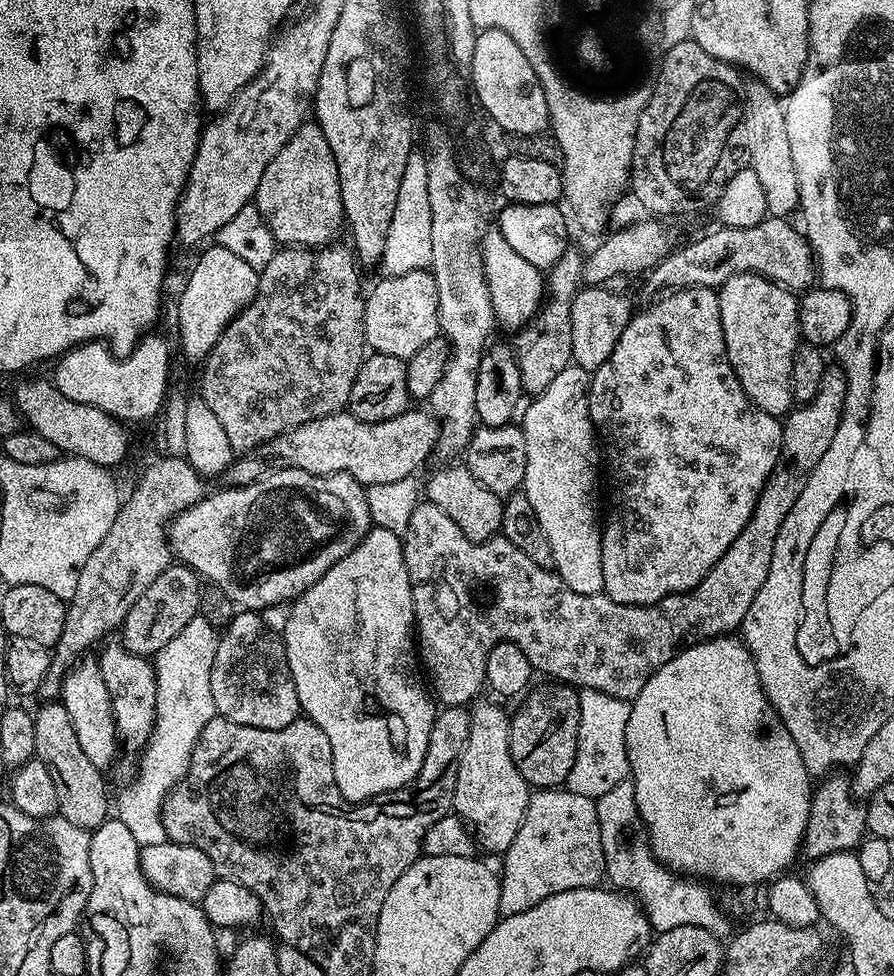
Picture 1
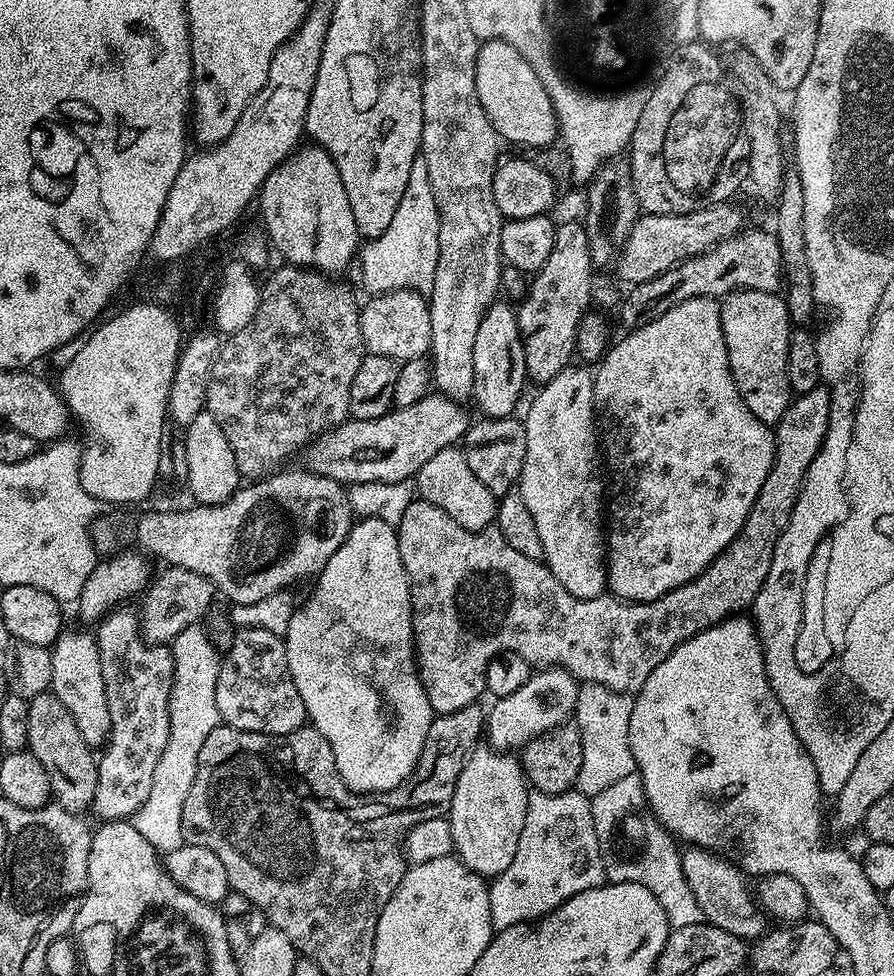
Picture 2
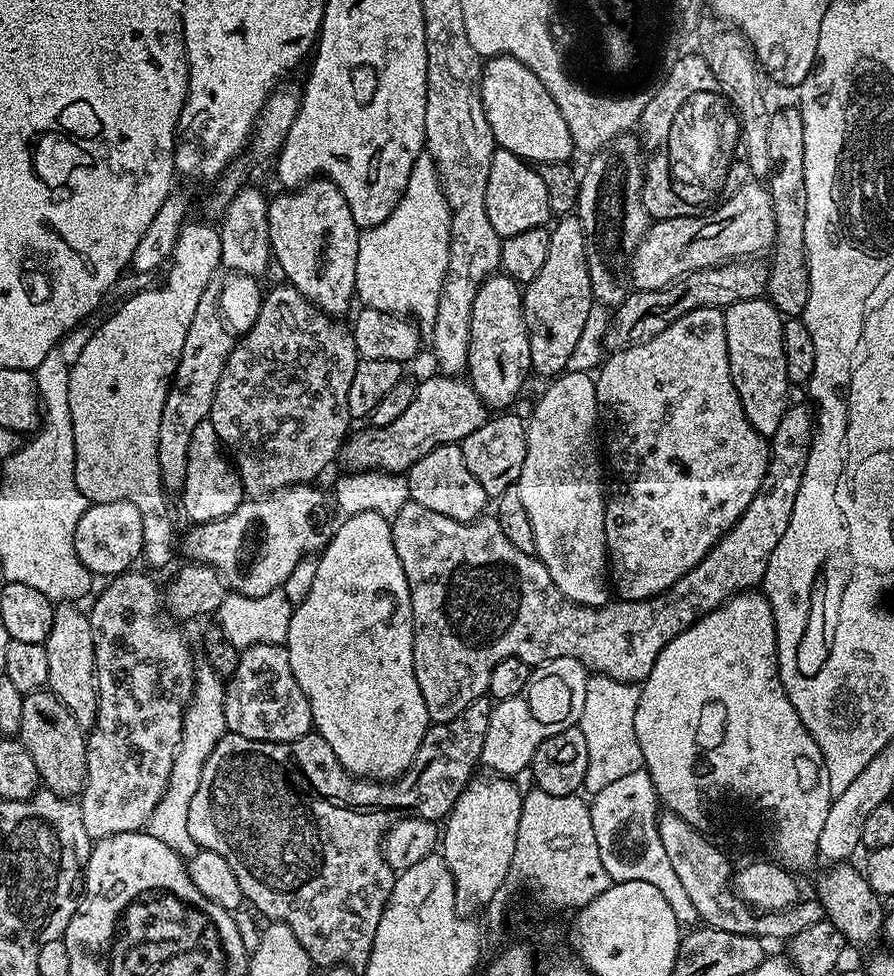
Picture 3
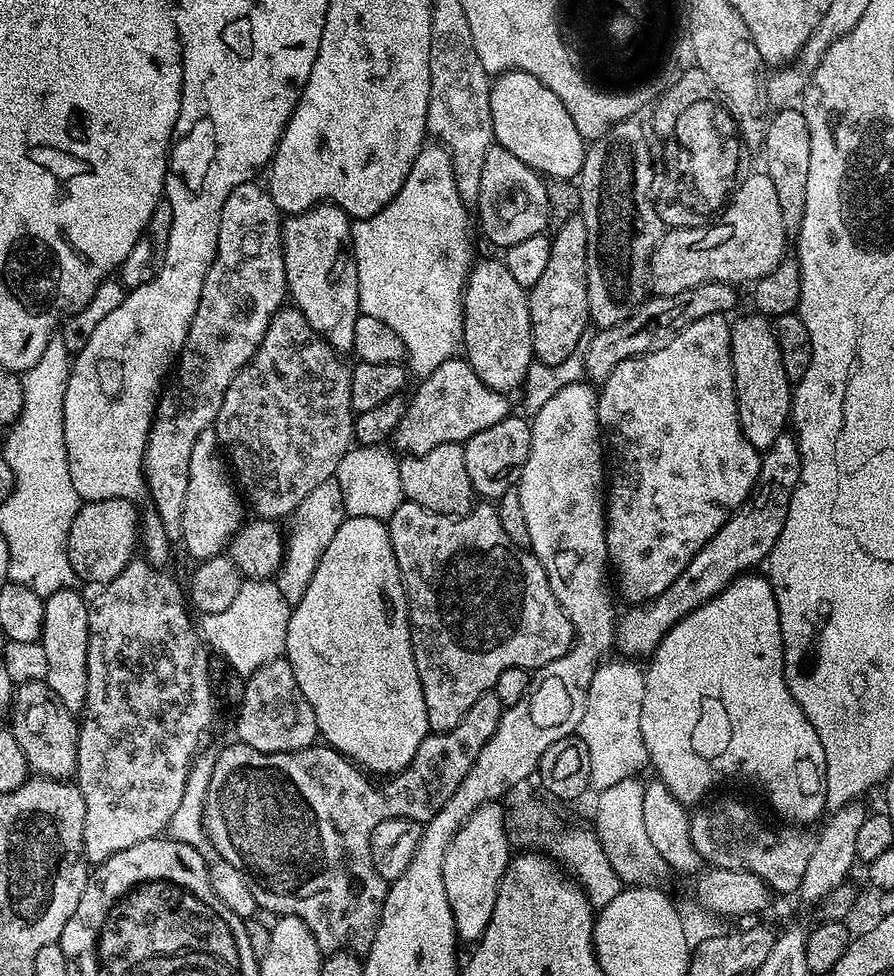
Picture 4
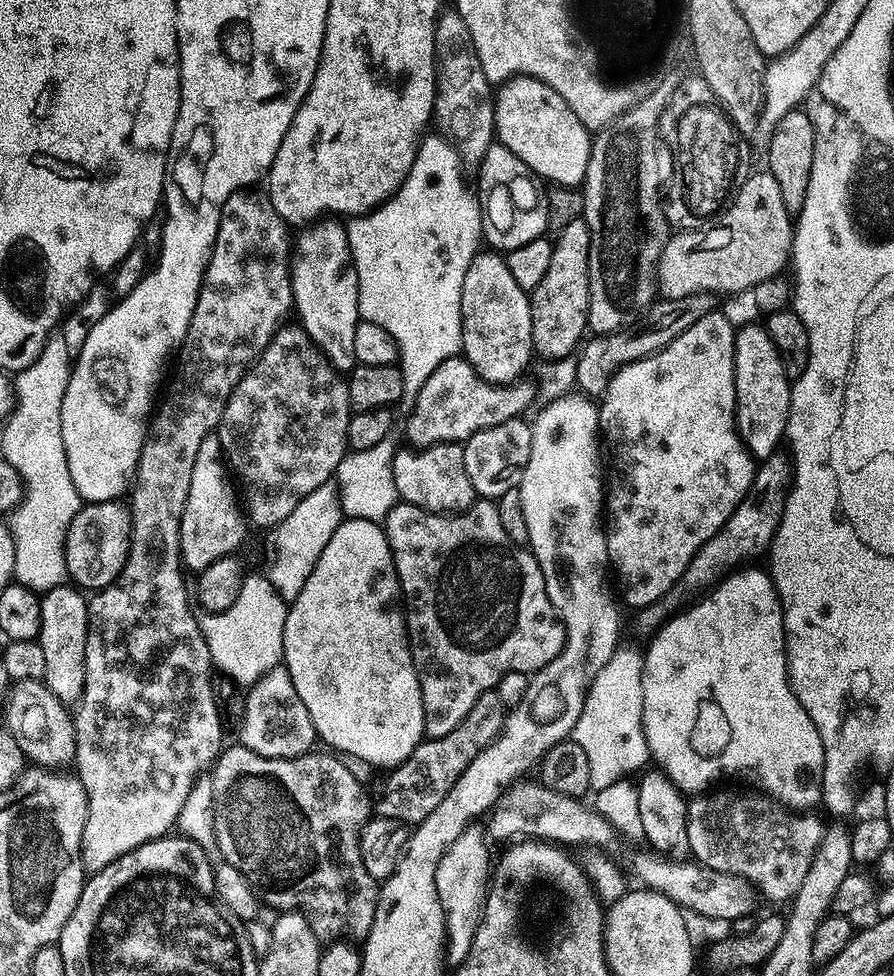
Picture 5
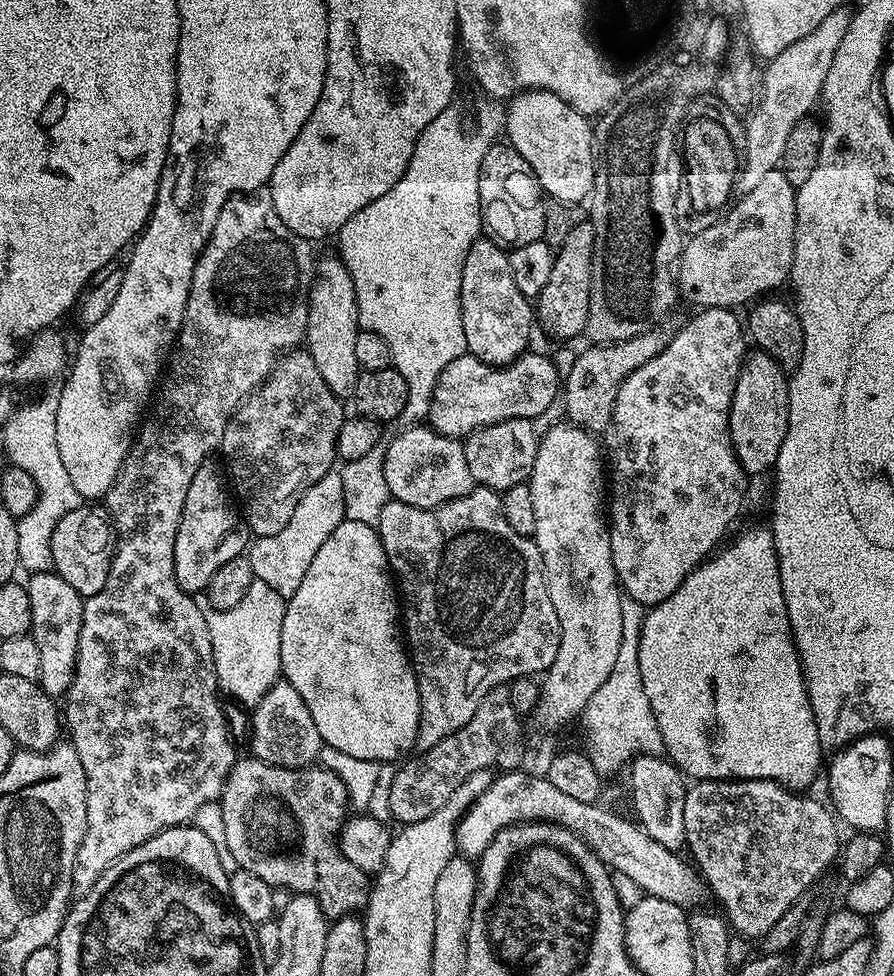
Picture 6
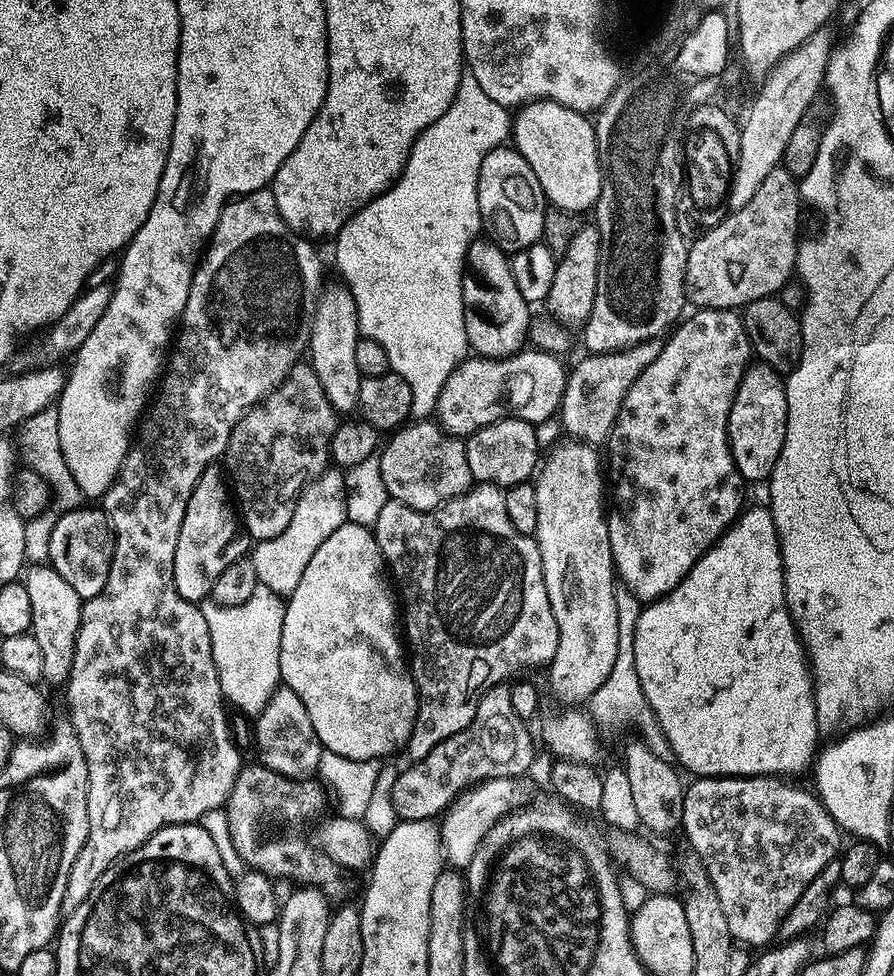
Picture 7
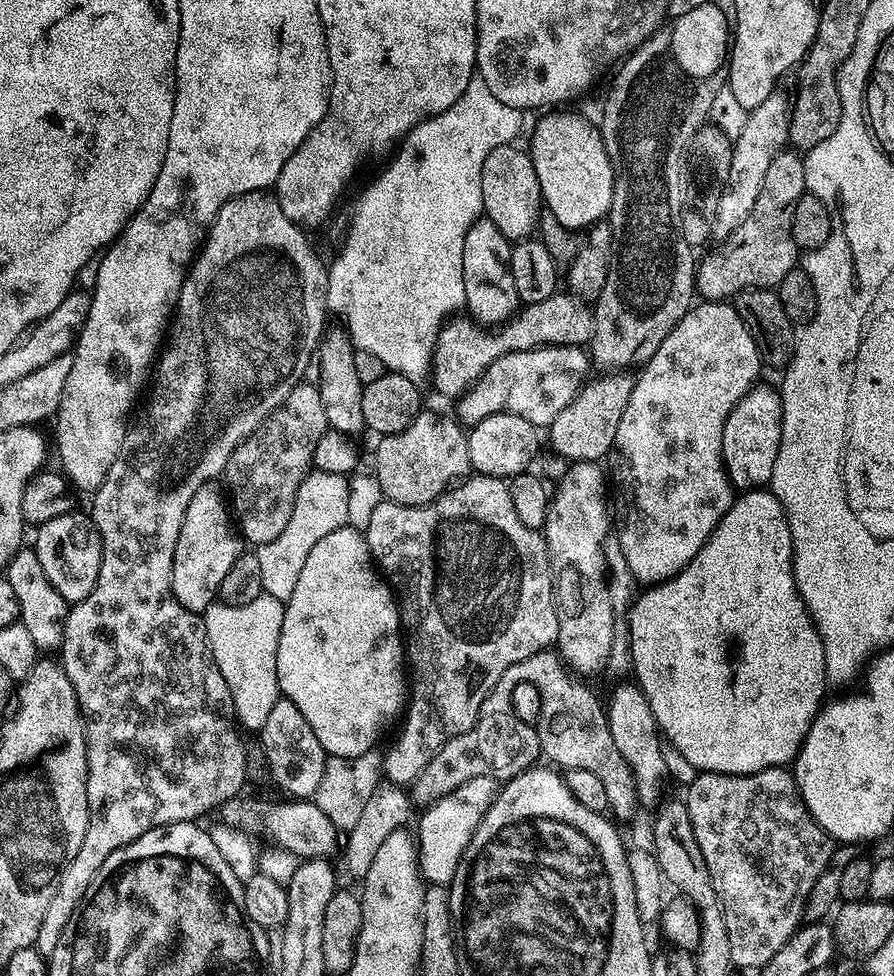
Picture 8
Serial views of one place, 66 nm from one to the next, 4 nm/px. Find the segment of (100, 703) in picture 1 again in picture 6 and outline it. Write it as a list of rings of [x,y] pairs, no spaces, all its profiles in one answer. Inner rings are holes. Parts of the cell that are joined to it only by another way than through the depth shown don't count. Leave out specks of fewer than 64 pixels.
[[[55,571],[34,572],[27,577],[26,587],[30,594],[30,614],[32,615],[32,641],[38,646],[40,662],[39,686],[53,698],[60,698],[68,691],[76,676],[78,658],[78,638],[82,630],[82,610],[84,600]]]

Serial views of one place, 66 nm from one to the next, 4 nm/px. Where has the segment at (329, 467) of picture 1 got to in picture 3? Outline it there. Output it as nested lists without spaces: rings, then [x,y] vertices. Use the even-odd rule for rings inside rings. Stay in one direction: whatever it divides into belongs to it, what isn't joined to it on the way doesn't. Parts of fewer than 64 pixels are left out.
[[[435,375],[429,380],[419,381],[416,384],[414,402],[410,402],[410,407],[400,417],[394,418],[394,422],[390,422],[390,426],[381,428],[368,426],[365,427],[365,432],[353,431],[340,447],[339,463],[341,465],[344,463],[348,467],[345,469],[356,472],[375,470],[404,474],[407,473],[410,466],[414,466],[414,462],[418,462],[418,458],[426,458],[426,454],[430,454],[430,450],[443,444],[459,444],[466,438],[466,434],[474,434],[474,430],[478,430],[478,426],[482,426],[490,416],[489,409],[482,402],[482,398],[478,398],[478,394],[472,389],[472,385],[468,383],[467,379],[460,376]]]

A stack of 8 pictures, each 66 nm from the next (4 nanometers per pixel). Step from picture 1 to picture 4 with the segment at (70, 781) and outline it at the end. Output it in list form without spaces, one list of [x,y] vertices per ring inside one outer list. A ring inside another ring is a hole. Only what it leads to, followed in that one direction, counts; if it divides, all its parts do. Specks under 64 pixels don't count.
[[[35,680],[19,685],[12,700],[10,719],[10,731],[18,738],[18,746],[22,746],[22,754],[26,754],[26,762],[33,773],[50,780],[68,780],[75,773],[80,737],[78,720],[58,702],[58,694],[50,690],[48,683]]]

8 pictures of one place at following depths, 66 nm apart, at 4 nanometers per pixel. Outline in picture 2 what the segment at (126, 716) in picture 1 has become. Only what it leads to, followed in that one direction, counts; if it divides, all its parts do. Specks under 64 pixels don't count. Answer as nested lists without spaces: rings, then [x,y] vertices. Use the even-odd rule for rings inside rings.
[[[128,606],[113,608],[103,620],[95,625],[94,635],[98,642],[98,654],[102,658],[102,678],[106,682],[106,698],[110,702],[113,715],[112,729],[108,735],[108,743],[103,745],[98,756],[98,786],[94,790],[94,802],[91,811],[97,812],[101,821],[128,820],[136,815],[142,802],[150,794],[150,786],[154,778],[154,770],[158,766],[158,758],[162,758],[162,750],[166,750],[166,742],[170,738],[170,694],[172,693],[172,675],[174,662],[172,653],[165,645],[146,643],[140,635],[140,618]],[[132,716],[136,724],[144,728],[132,728],[128,720],[120,717]]]

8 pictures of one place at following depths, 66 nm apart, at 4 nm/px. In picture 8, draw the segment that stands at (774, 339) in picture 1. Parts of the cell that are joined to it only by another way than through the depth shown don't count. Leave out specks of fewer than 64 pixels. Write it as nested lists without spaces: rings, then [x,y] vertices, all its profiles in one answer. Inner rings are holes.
[[[764,382],[757,383],[747,394],[730,410],[730,418],[726,418],[726,426],[722,430],[722,454],[724,455],[724,469],[728,471],[728,478],[732,482],[733,489],[736,490],[760,490],[771,481],[774,474],[774,458],[778,458],[778,446],[782,442],[782,402],[779,391],[775,387],[767,388]]]

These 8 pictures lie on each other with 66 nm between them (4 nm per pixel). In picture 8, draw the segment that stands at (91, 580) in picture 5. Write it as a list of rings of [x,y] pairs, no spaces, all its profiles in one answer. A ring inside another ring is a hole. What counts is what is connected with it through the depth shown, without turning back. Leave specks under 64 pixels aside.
[[[73,510],[58,518],[50,518],[35,532],[34,549],[38,562],[42,562],[42,570],[46,570],[46,578],[50,578],[50,586],[54,586],[69,605],[82,602],[82,598],[94,590],[102,566],[102,538],[91,515],[84,513],[83,516],[79,510]]]

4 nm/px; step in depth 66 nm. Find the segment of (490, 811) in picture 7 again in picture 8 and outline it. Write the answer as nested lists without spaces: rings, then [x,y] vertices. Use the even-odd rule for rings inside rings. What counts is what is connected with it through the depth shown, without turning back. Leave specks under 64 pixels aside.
[[[470,778],[470,782],[462,782],[462,786],[458,786],[458,790],[446,794],[438,802],[428,805],[427,808],[419,813],[420,836],[418,832],[418,859],[423,879],[429,885],[451,885],[454,874],[458,870],[458,862],[462,858],[462,854],[466,850],[466,846],[470,842],[474,830],[478,830],[478,826],[482,822],[486,810],[490,810],[490,806],[496,801],[497,791],[498,781],[494,778]]]

